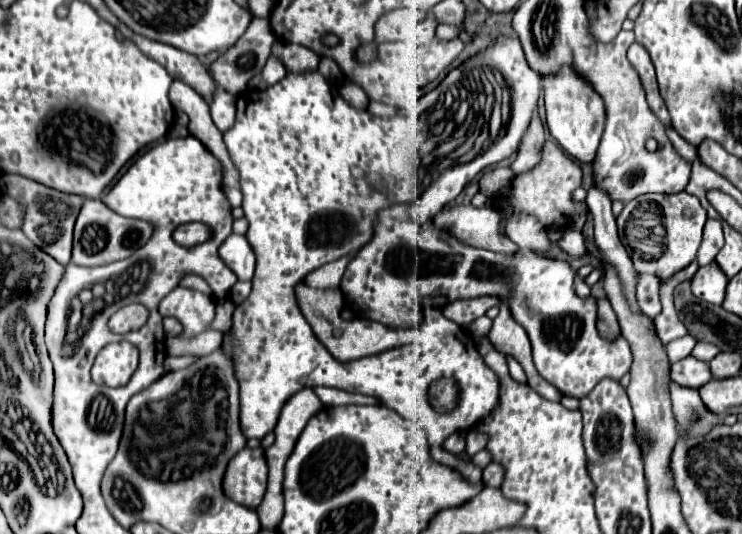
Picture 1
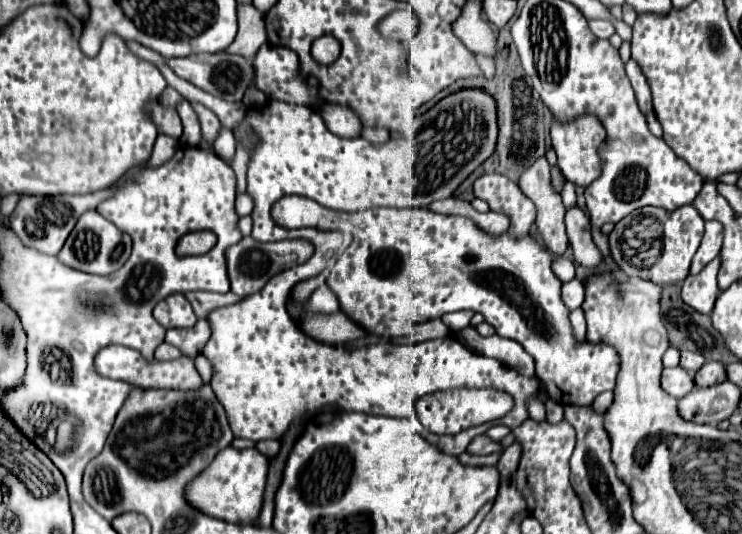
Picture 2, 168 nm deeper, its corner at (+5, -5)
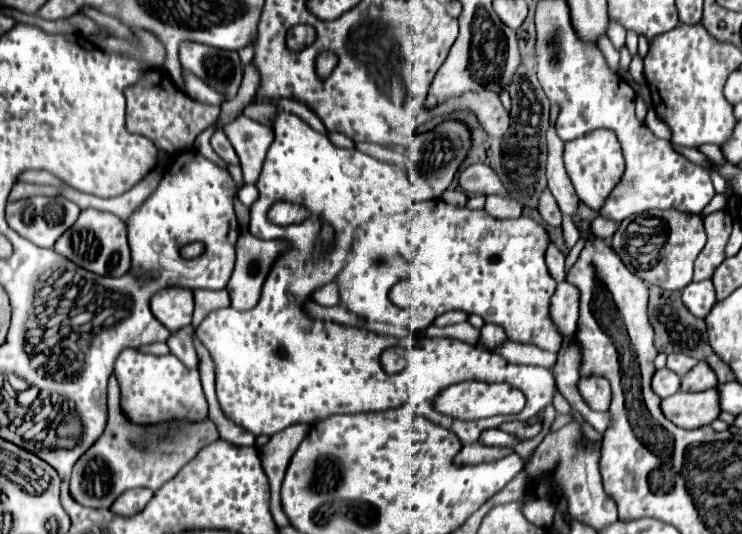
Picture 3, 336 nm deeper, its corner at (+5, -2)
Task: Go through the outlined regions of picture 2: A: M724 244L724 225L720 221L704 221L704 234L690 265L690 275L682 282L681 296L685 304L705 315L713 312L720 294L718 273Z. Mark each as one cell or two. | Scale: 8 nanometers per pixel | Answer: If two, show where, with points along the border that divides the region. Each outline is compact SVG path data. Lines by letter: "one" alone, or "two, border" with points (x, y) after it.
A: two, border (719, 255), (717, 254), (697, 274), (690, 274)

